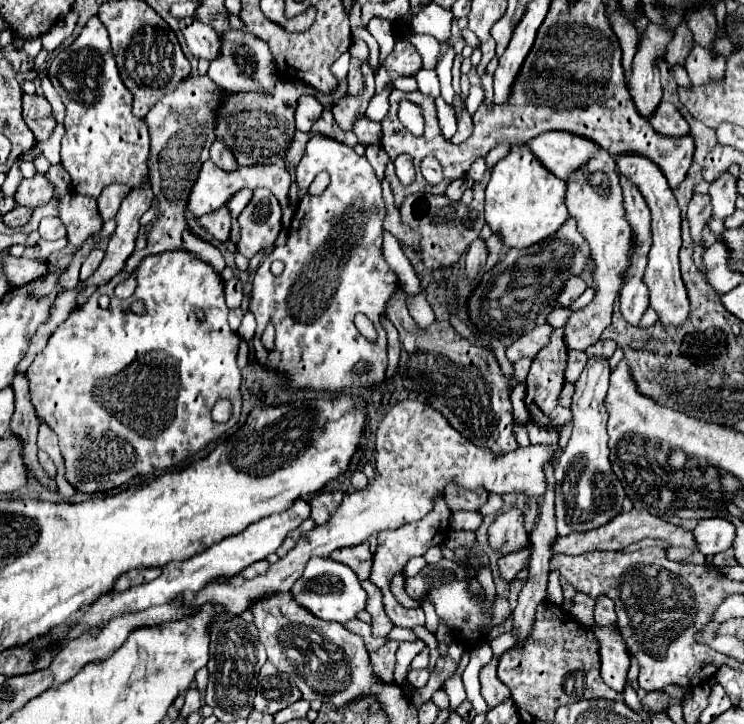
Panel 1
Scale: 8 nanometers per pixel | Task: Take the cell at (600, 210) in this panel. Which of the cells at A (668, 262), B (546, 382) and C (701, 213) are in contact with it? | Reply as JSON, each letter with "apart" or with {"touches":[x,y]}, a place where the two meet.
{"A":{"touches":[617,168]},"B":{"touches":[564,340]},"C":"apart"}

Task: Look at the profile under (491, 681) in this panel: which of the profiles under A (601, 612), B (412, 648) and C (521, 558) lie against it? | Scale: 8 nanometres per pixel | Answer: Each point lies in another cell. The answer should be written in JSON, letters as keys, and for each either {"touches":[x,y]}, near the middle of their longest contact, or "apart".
{"A":"apart","B":"apart","C":"apart"}

